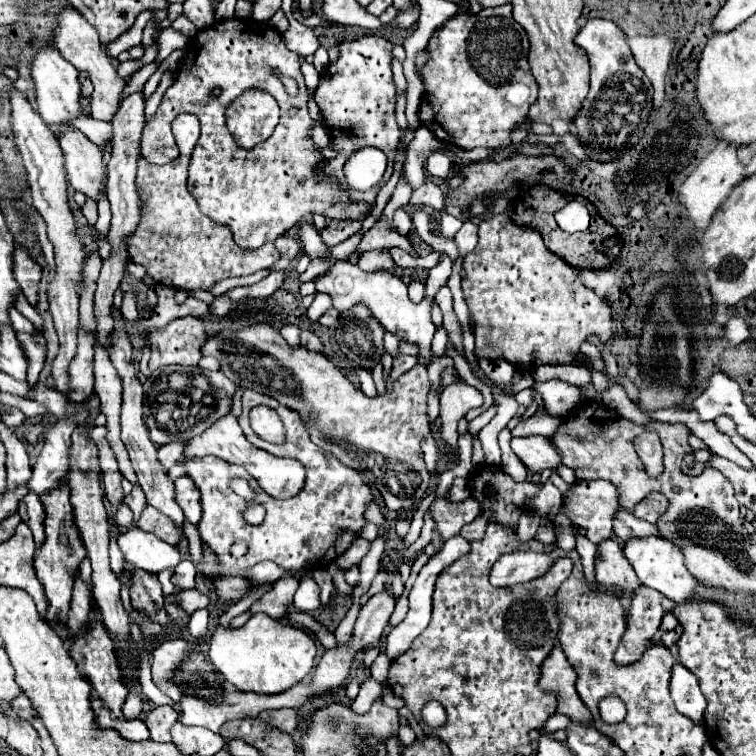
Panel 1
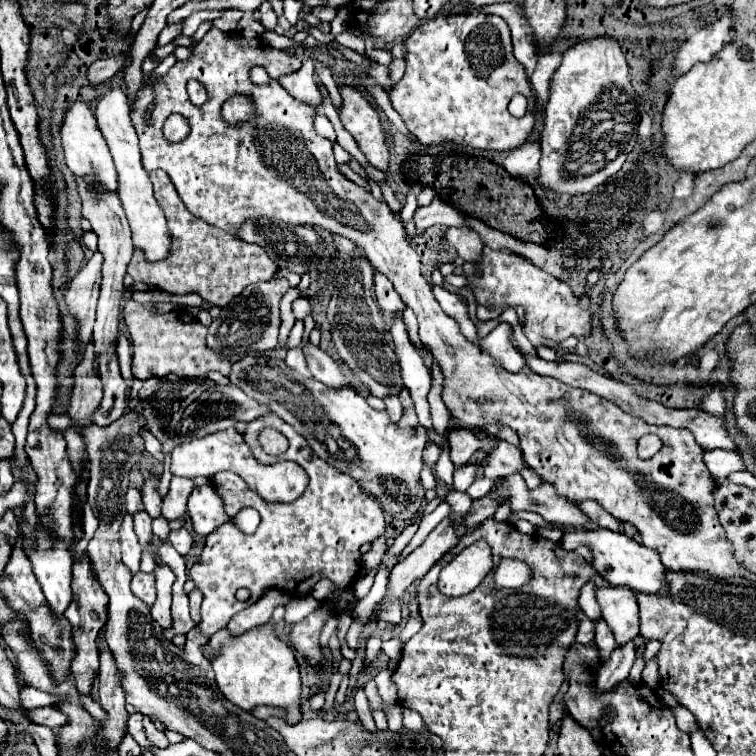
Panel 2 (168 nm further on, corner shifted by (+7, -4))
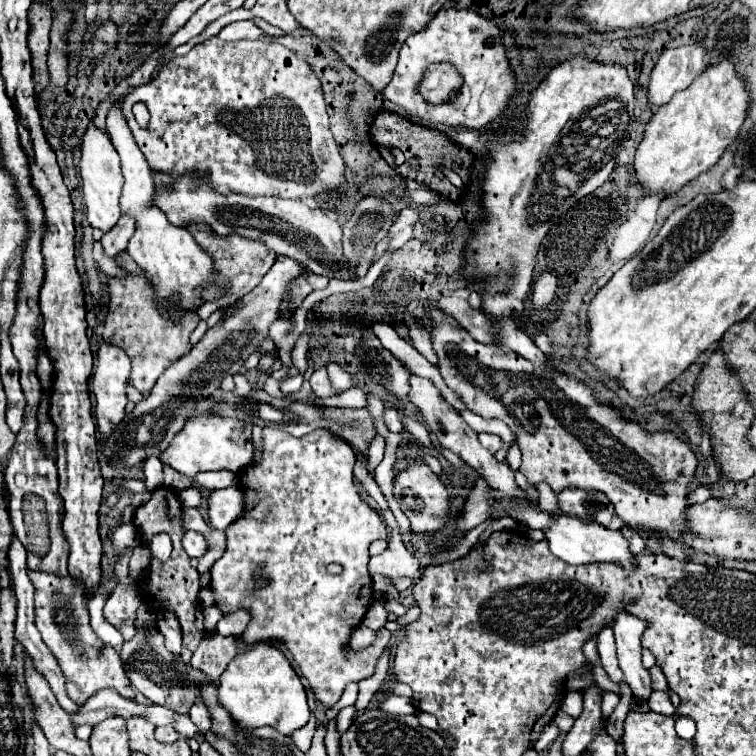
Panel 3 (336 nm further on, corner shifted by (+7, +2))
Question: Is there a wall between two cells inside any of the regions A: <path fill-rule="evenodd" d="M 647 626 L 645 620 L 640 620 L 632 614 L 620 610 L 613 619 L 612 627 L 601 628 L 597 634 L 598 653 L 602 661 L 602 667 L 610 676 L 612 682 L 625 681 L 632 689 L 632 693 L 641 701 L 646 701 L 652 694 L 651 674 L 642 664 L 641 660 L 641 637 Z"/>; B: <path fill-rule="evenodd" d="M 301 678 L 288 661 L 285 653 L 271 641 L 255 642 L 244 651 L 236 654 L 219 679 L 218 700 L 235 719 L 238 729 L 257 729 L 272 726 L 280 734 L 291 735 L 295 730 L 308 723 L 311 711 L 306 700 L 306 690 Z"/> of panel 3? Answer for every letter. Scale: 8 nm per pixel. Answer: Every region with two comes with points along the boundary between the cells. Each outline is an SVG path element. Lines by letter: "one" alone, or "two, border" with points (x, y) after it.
A: two, border (611, 627), (616, 659), (619, 670), (623, 675), (623, 680)
B: one

